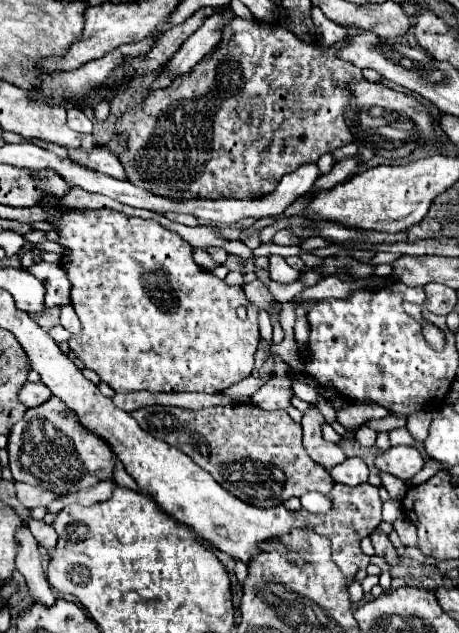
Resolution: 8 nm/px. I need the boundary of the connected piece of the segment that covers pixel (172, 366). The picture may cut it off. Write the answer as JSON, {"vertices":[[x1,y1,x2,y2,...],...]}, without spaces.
{"vertices":[[96,209,96,211,62,211,52,213,48,219,52,227,58,231,58,243,66,249,66,255,62,255,60,265,66,269,68,279,72,283,72,307,82,323,82,333,74,335,70,339,70,349,74,355,92,371,100,375,104,383,108,383,114,391,150,391,150,393,174,393,174,391,200,391,200,393,216,393,222,391,242,379,246,379,254,369,254,353,260,343,258,333,258,309,250,305,250,301,244,295,242,287,232,287,226,281,214,277,210,271,196,265,192,259,194,247,184,241,178,233,168,231,158,221,146,221,138,217,128,217,124,213,112,211,112,209]]}

